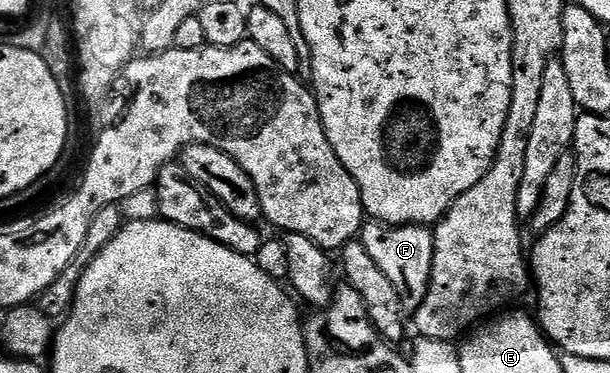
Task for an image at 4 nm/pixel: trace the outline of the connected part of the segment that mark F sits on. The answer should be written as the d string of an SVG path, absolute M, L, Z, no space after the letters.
M369 220L360 230L358 240L370 251L386 279L390 279L405 314L415 315L418 307L422 307L422 299L426 299L432 278L433 230L427 225L385 225L382 221Z

